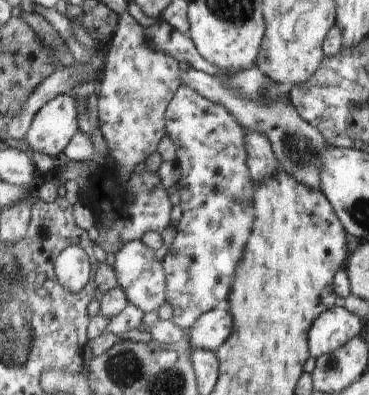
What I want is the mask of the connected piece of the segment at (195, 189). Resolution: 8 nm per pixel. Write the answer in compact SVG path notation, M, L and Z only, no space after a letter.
M181 85L164 112L165 132L176 146L176 164L181 170L179 186L182 218L162 265L166 278L166 301L173 307L172 321L187 332L201 314L227 300L233 275L247 246L255 220L254 182L246 165L246 132L235 117L219 103L203 98L197 91Z

